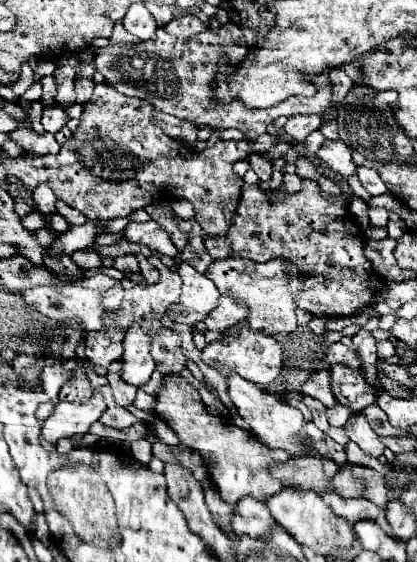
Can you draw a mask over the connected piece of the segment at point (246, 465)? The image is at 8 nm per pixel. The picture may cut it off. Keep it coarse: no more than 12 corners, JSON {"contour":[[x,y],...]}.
{"contour":[[169,374],[163,422],[205,458],[223,502],[267,500],[263,444]]}

